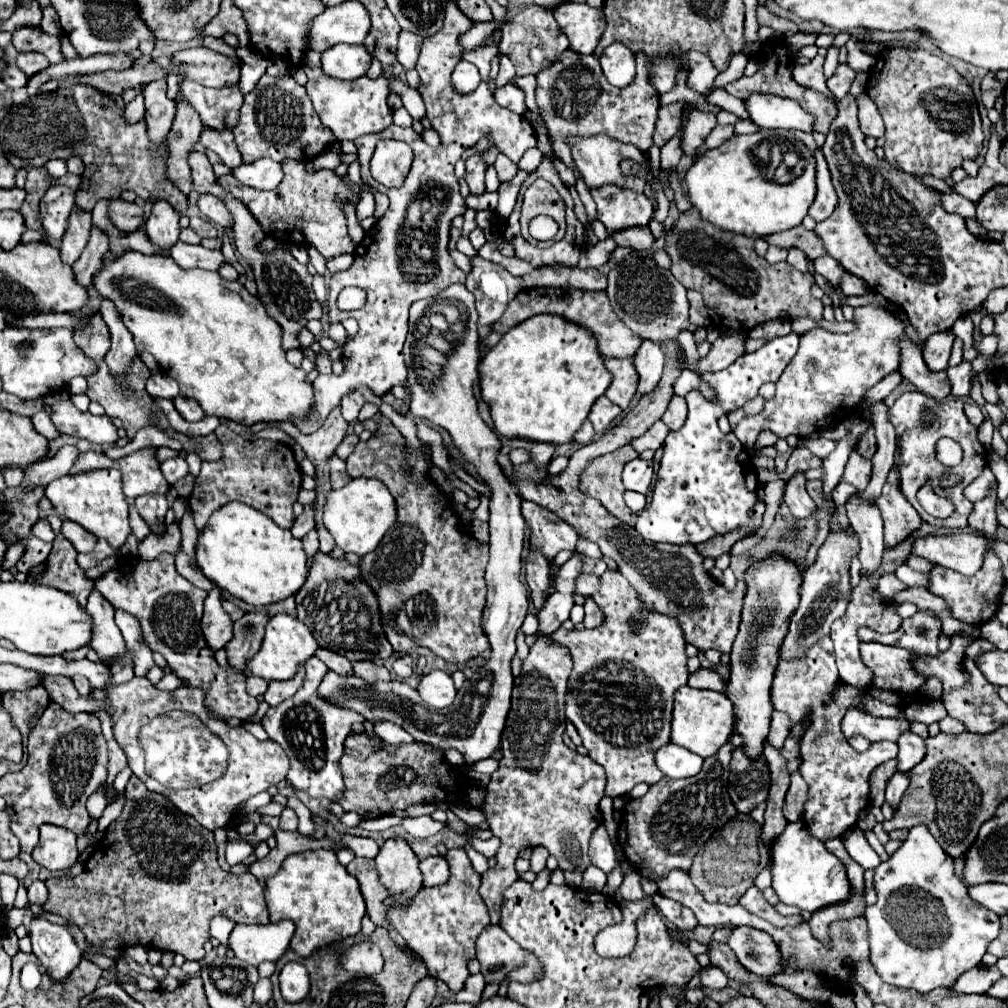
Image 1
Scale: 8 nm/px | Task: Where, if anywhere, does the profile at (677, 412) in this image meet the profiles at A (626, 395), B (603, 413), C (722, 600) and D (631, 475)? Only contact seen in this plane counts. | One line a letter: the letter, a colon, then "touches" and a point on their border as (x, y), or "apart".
A: apart
B: apart
C: touches (667, 406)
D: apart

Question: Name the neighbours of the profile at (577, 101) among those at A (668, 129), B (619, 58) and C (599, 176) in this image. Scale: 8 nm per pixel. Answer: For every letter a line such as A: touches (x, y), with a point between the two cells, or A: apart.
A: touches (655, 126)
B: touches (607, 79)
C: touches (598, 134)

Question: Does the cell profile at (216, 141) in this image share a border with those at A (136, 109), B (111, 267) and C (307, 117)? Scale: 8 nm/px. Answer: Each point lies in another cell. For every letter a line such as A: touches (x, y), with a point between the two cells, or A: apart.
A: apart
B: apart
C: touches (236, 146)

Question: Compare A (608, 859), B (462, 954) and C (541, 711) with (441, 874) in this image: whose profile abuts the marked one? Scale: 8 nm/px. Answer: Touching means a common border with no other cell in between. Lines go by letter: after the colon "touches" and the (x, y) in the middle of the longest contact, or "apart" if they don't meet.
A: apart
B: touches (448, 877)
C: apart

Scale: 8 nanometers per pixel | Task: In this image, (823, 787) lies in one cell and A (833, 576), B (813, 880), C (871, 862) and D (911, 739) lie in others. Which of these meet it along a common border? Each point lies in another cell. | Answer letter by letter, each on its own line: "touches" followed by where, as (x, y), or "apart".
A: touches (805, 650)
B: touches (809, 831)
C: touches (847, 830)
D: touches (898, 750)

